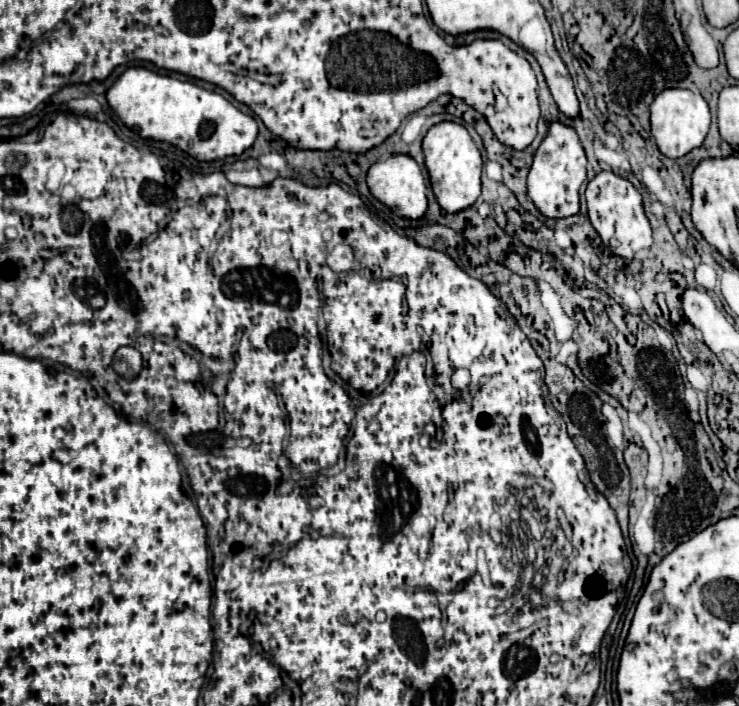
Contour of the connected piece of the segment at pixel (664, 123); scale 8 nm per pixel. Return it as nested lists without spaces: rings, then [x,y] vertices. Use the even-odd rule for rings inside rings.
[[[672,88],[660,92],[654,102],[650,104],[650,122],[652,122],[652,136],[656,140],[658,150],[668,158],[682,158],[694,148],[704,144],[704,138],[710,128],[710,108],[700,92]]]

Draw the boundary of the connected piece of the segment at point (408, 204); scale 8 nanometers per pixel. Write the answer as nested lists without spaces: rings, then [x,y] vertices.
[[[392,154],[386,160],[378,160],[368,170],[366,182],[368,182],[372,196],[378,198],[382,204],[386,204],[390,210],[394,210],[398,216],[404,216],[404,218],[422,218],[424,216],[424,212],[428,208],[426,184],[424,184],[422,170],[418,168],[418,164],[412,156]]]

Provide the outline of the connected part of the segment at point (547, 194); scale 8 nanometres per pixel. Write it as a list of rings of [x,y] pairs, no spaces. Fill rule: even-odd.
[[[552,122],[548,132],[534,154],[534,162],[528,172],[528,196],[534,200],[536,208],[548,218],[564,218],[578,214],[580,200],[578,190],[586,180],[586,154],[576,136],[576,130],[562,122]]]

